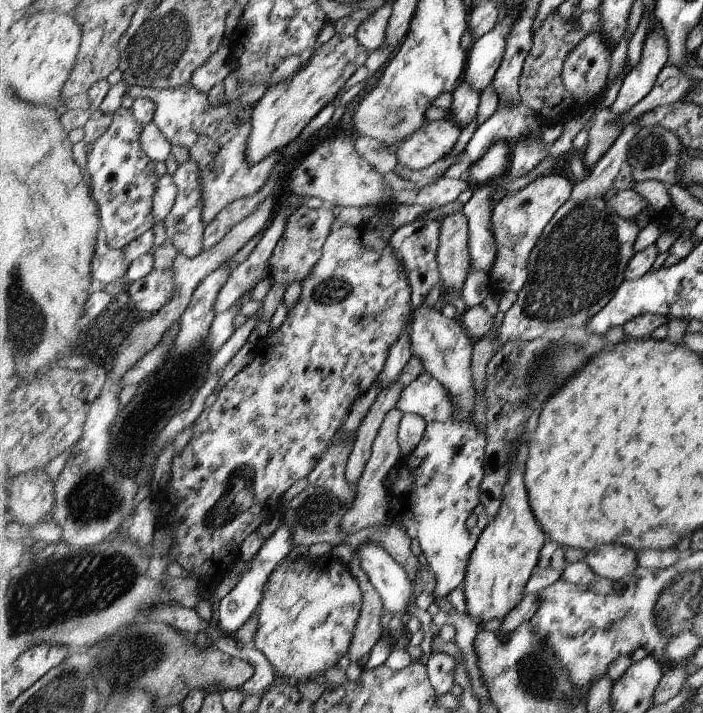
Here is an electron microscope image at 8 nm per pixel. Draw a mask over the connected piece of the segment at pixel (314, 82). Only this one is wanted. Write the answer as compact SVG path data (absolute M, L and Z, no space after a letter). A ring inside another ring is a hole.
M335 32L328 42L315 48L311 60L303 69L298 70L293 77L268 87L262 98L255 103L251 115L253 128L245 152L247 161L252 164L263 161L276 149L290 146L310 121L332 103L346 80L366 61L366 48L355 36Z

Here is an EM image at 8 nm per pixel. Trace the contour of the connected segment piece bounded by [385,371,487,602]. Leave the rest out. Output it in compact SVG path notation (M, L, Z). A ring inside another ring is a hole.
M424 371L402 391L397 407L404 413L422 416L425 420L425 431L416 448L409 455L401 454L399 462L388 471L385 478L387 494L390 495L391 501L391 516L392 520L405 528L409 537L419 540L421 559L429 566L431 572L434 572L436 579L433 596L437 602L441 602L464 580L464 574L467 574L466 564L469 564L471 554L475 550L474 544L478 544L477 538L472 536L472 532L468 532L466 520L478 506L478 502L481 502L480 486L486 474L487 434L478 430L472 419L455 419L456 407L449 392L441 382Z

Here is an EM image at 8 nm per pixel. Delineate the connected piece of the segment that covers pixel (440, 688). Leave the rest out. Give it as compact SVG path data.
M432 652L429 656L426 668L430 684L437 695L456 691L454 685L454 667L456 663L454 652Z

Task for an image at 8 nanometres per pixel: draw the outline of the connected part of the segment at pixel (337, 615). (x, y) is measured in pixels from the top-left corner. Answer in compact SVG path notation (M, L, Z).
M305 551L294 552L290 557L286 558L286 560L279 563L272 571L270 578L266 581L263 597L257 610L258 624L255 637L253 638L253 647L266 656L268 662L273 666L275 674L286 681L298 683L299 680L308 678L312 676L312 674L322 674L322 672L326 672L326 670L338 663L338 660L340 660L342 656L346 656L346 652L349 651L348 646L350 646L352 630L354 630L356 620L358 620L359 614L361 613L362 603L363 596L360 585L357 580L352 578L349 567L344 566L340 559L336 558L333 554L325 554L321 557L313 558L311 555L305 553Z

